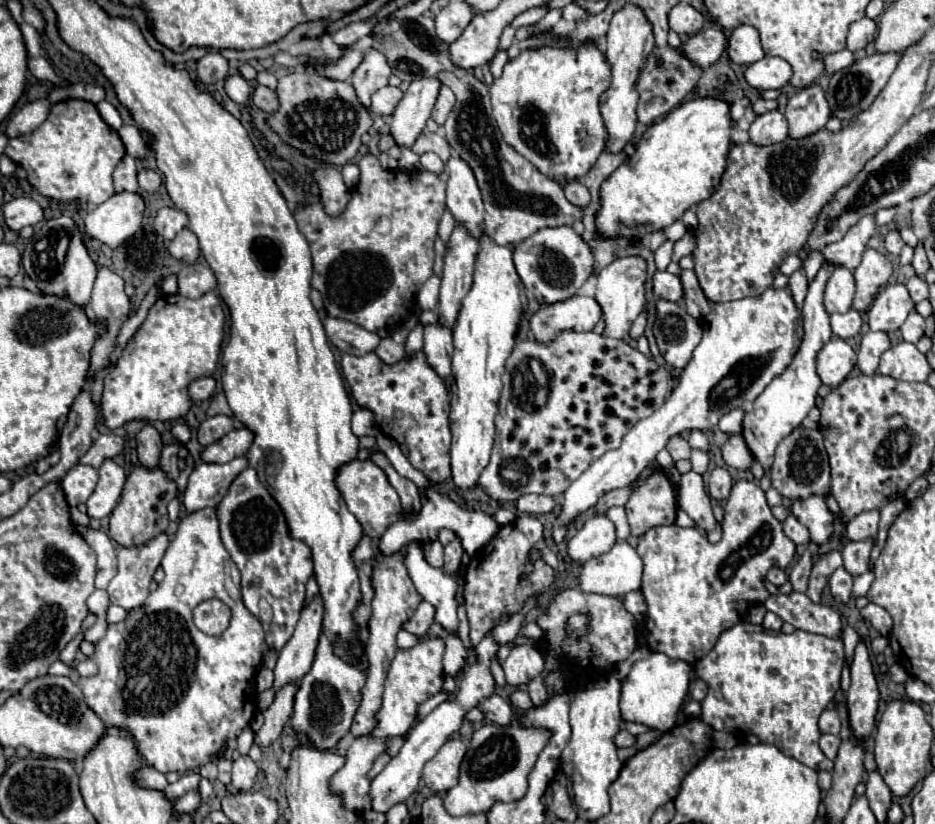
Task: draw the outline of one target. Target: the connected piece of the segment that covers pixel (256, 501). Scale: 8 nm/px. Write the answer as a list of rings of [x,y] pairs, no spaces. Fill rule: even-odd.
[[[250,466],[234,478],[226,498],[222,498],[216,508],[216,516],[220,522],[222,544],[242,574],[244,606],[260,620],[268,646],[282,650],[298,622],[306,594],[304,586],[314,574],[310,548],[288,536],[288,526],[280,506]]]

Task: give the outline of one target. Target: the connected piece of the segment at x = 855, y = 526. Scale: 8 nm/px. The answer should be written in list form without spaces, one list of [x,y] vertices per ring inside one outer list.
[[[868,510],[858,514],[854,520],[846,524],[846,536],[852,542],[874,538],[878,532],[878,522],[880,522],[880,512],[878,510]]]

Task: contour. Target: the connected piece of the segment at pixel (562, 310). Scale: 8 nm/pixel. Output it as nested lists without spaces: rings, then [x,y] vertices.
[[[574,296],[554,306],[542,304],[530,318],[530,338],[536,342],[552,342],[562,330],[590,332],[602,318],[602,308],[594,298]]]

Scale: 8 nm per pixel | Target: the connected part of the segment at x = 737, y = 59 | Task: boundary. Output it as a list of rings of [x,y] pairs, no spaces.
[[[738,26],[728,38],[726,52],[734,64],[752,64],[762,60],[764,50],[760,46],[758,30],[754,26]]]

